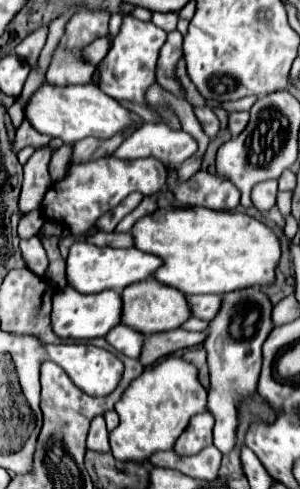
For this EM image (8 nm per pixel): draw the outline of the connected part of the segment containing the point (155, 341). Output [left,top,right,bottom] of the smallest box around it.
[141,329,207,367]

